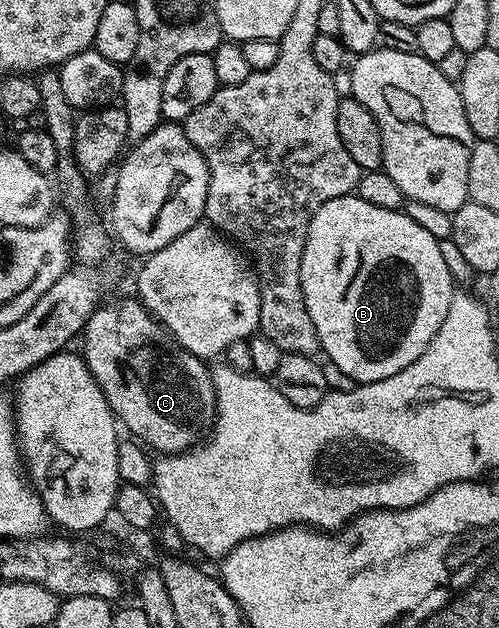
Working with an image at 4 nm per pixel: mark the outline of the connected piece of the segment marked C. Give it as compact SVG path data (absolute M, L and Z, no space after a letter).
M137 298L131 300L114 300L103 303L94 313L88 318L86 327L82 330L80 337L80 355L85 360L88 370L92 370L92 378L96 378L96 382L100 386L100 390L104 390L104 398L108 402L108 406L114 412L115 417L120 421L121 427L126 428L134 440L141 442L147 449L153 450L158 454L177 454L180 452L189 452L191 448L195 447L203 439L204 433L213 425L214 417L216 415L216 390L214 389L214 378L211 369L206 369L207 361L200 356L194 356L188 350L184 350L177 342L174 341L173 336L166 331L155 316L142 305L142 301Z

